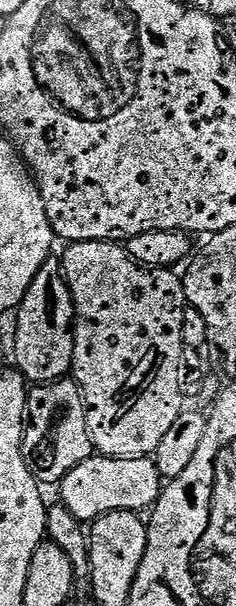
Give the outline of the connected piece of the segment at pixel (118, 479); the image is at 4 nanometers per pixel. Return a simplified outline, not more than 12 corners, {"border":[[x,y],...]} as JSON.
{"border":[[92,455],[57,485],[82,523],[150,510],[165,478],[150,456]]}

